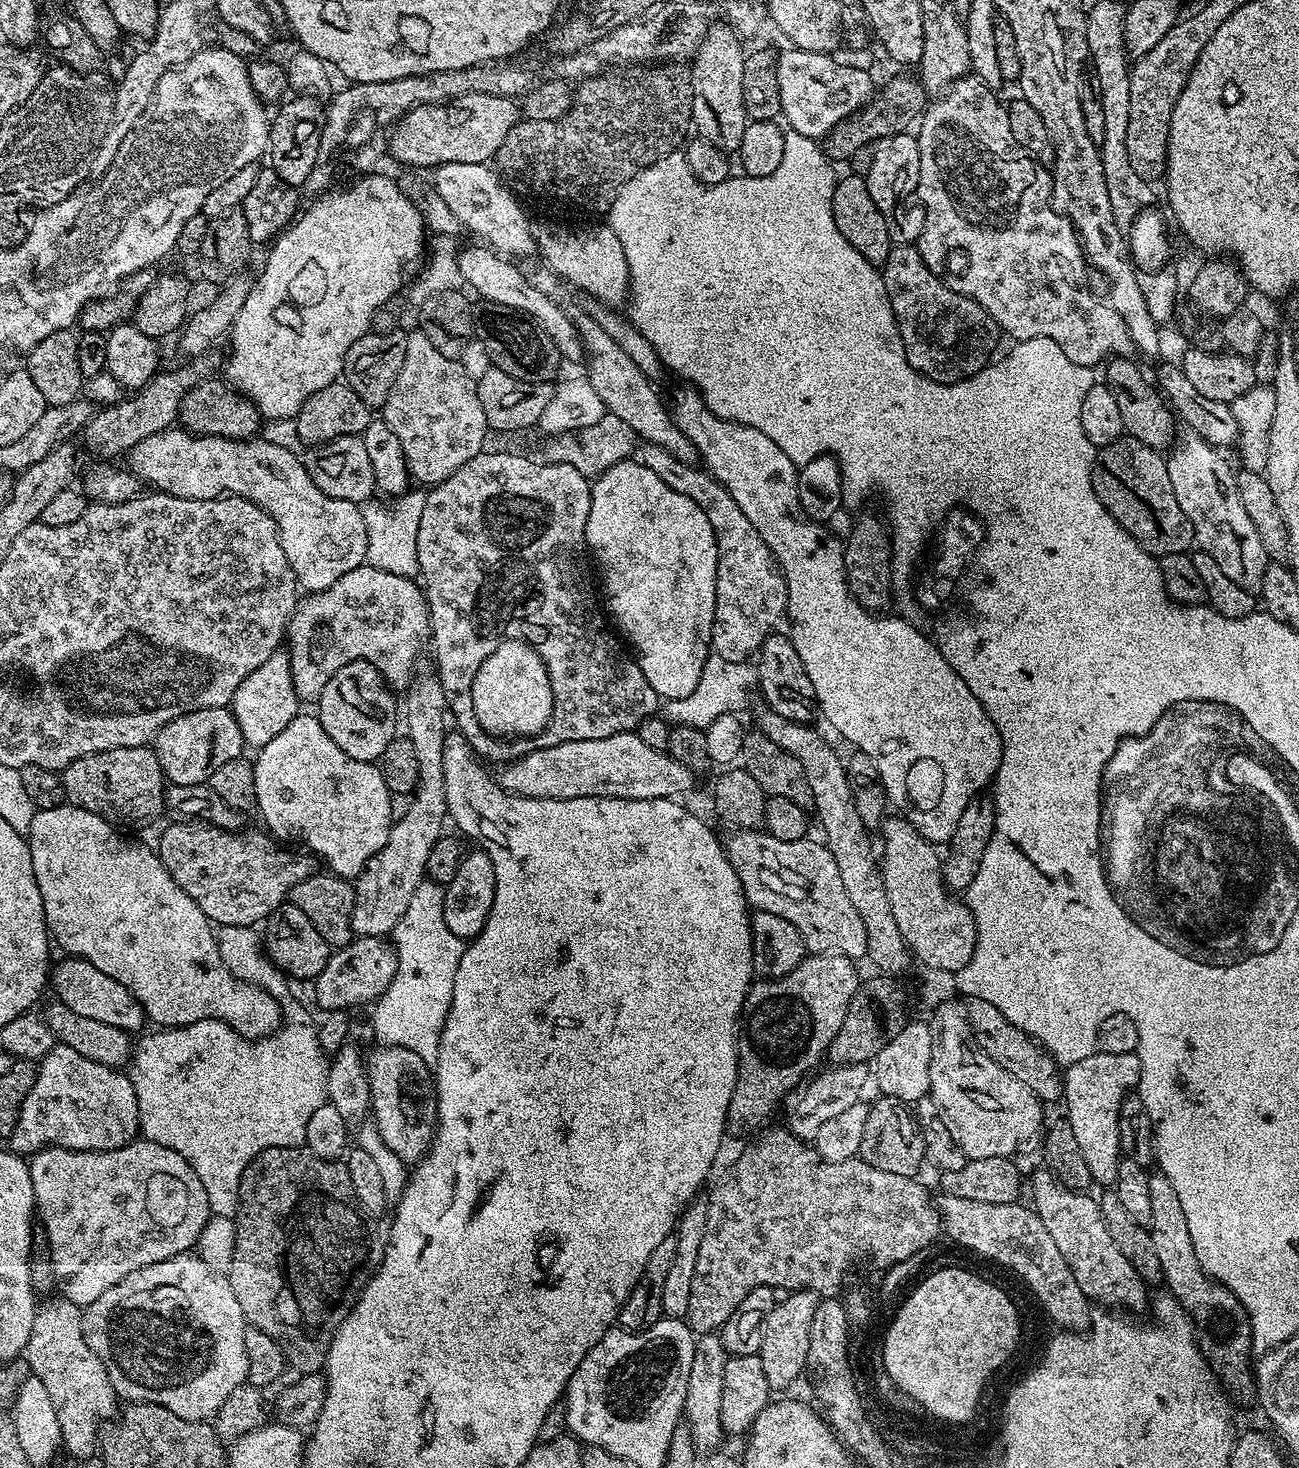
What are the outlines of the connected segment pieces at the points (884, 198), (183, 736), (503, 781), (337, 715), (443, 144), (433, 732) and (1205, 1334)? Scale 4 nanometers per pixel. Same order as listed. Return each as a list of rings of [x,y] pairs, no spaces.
[[[905,130],[894,134],[889,139],[877,143],[871,149],[872,165],[866,171],[870,198],[874,198],[874,206],[887,218],[893,245],[917,243],[920,231],[924,225],[923,215],[900,216],[908,208],[908,199],[913,199],[916,190],[916,173],[918,171],[918,144],[913,133]]]
[[[203,708],[182,714],[156,734],[154,751],[169,785],[208,784],[220,766],[245,755],[244,735],[228,708]]]
[[[635,731],[614,734],[610,738],[588,741],[568,741],[549,749],[532,753],[505,763],[499,770],[498,783],[514,796],[529,796],[543,800],[570,798],[622,798],[623,800],[667,800],[679,797],[679,792],[692,788],[694,773],[667,751],[647,744]]]
[[[355,660],[330,682],[326,682],[326,690],[322,690],[318,701],[318,719],[326,734],[334,738],[334,746],[355,760],[379,761],[380,756],[390,746],[390,742],[397,735],[398,704],[393,689],[384,683],[384,675],[375,666],[365,660]]]
[[[466,94],[449,104],[419,104],[392,125],[388,148],[394,159],[429,170],[450,162],[488,164],[520,117],[515,99],[494,94]]]
[[[435,671],[423,672],[413,679],[407,689],[408,705],[402,708],[403,723],[404,720],[408,723],[406,736],[412,741],[420,763],[420,782],[411,797],[412,805],[401,816],[399,813],[395,817],[386,846],[370,857],[360,875],[355,877],[352,930],[356,936],[387,937],[396,929],[402,914],[406,914],[406,906],[410,906],[410,898],[414,898],[417,884],[425,883],[430,850],[445,831],[444,820],[446,824],[448,807],[442,774],[442,750],[446,735],[444,716],[446,720],[448,706]]]
[[[1160,1170],[1153,1171],[1148,1177],[1150,1188],[1150,1218],[1146,1222],[1153,1250],[1158,1256],[1162,1280],[1168,1283],[1167,1291],[1180,1305],[1192,1322],[1192,1331],[1196,1333],[1196,1344],[1208,1362],[1213,1373],[1220,1375],[1224,1388],[1240,1404],[1253,1403],[1256,1396],[1254,1368],[1248,1364],[1248,1352],[1253,1351],[1252,1337],[1248,1317],[1239,1298],[1219,1280],[1202,1271],[1196,1260],[1194,1248],[1190,1242],[1190,1232],[1186,1230],[1186,1216],[1182,1214],[1182,1202]]]

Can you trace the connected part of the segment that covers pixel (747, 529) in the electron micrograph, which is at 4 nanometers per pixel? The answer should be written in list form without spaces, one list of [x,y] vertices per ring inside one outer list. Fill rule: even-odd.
[[[650,444],[650,450],[638,454],[638,458],[646,458],[646,462],[650,462],[648,468],[654,470],[658,478],[666,478],[666,486],[678,490],[678,494],[686,494],[686,498],[702,506],[706,518],[710,518],[710,526],[716,535],[716,559],[720,561],[716,565],[718,626],[712,629],[712,646],[729,662],[751,661],[788,606],[788,587],[773,561],[771,550],[762,542],[758,530],[750,526],[750,518],[738,510],[738,502],[734,502],[727,490],[703,467],[682,462],[657,444]],[[727,556],[734,560],[734,564],[724,564]]]

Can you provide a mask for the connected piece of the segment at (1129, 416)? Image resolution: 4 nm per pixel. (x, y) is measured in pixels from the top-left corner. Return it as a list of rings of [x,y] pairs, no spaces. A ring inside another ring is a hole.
[[[1114,356],[1107,361],[1103,369],[1105,370],[1103,379],[1114,394],[1114,402],[1118,402],[1118,414],[1123,431],[1144,444],[1161,446],[1160,444],[1169,443],[1168,445],[1171,445],[1178,436],[1177,417],[1168,400],[1158,391],[1157,385],[1153,381],[1152,385],[1144,377],[1143,370],[1134,361],[1135,359],[1127,356]]]

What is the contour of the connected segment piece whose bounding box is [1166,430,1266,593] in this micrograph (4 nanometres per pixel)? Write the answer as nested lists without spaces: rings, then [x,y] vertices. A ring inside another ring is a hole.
[[[1191,430],[1181,431],[1178,440],[1179,443],[1171,449],[1173,452],[1166,456],[1170,486],[1174,486],[1174,498],[1178,498],[1178,506],[1184,504],[1184,508],[1188,508],[1186,518],[1196,532],[1195,543],[1199,551],[1210,554],[1210,558],[1214,558],[1218,567],[1232,581],[1238,582],[1238,586],[1255,593],[1264,577],[1266,555],[1261,539],[1256,540],[1257,531],[1252,532],[1254,524],[1250,522],[1239,497],[1234,468],[1198,433]]]

